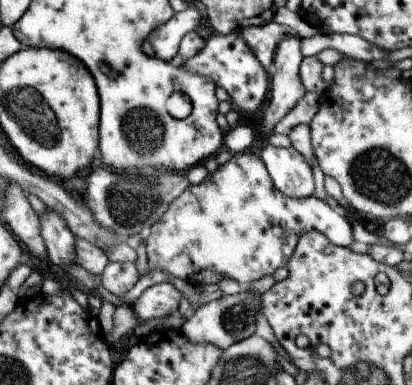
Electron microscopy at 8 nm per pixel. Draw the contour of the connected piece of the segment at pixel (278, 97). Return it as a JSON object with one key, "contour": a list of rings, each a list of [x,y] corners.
{"contour":[[[300,38],[282,39],[274,51],[269,103],[262,110],[260,129],[273,133],[274,125],[305,95],[298,76],[302,60]]]}

